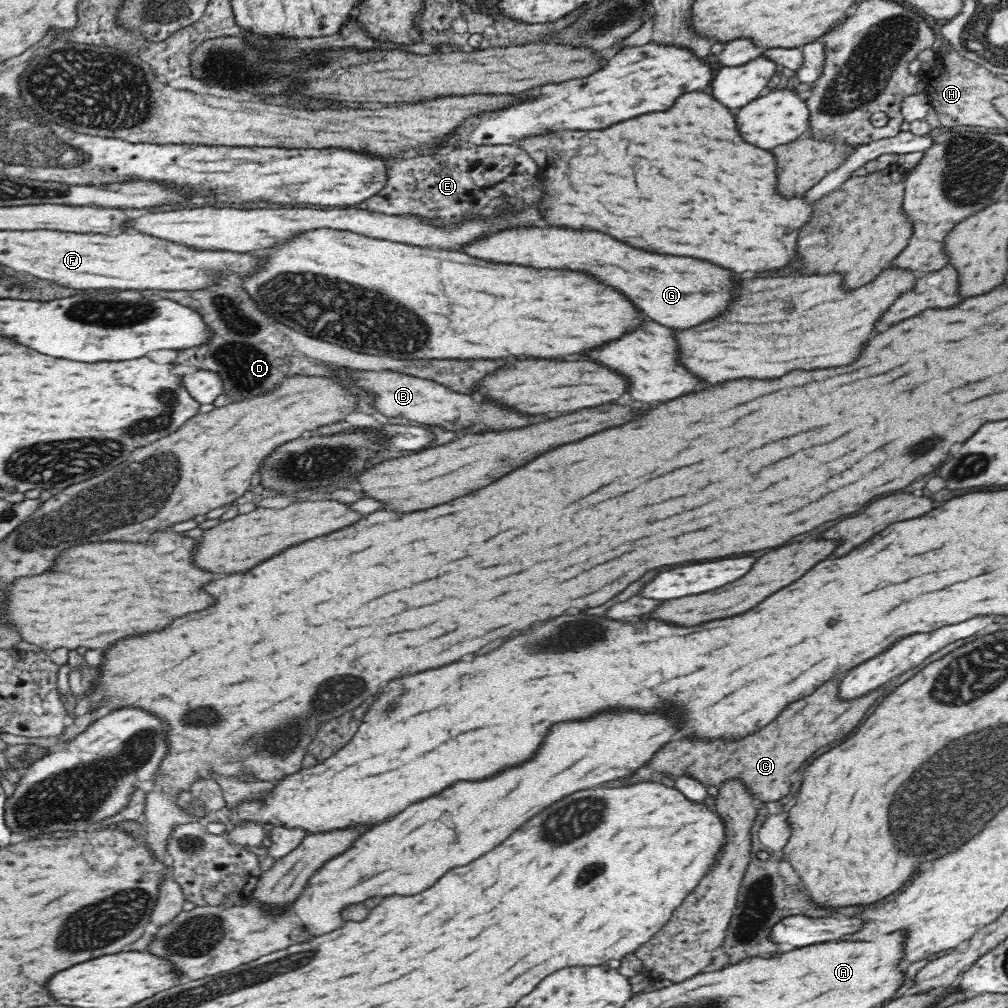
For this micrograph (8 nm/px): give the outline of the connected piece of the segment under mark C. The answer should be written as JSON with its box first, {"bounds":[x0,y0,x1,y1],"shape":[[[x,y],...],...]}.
{"bounds":[614,678,884,802],"shape":[[[838,678],[822,684],[818,692],[808,698],[802,698],[790,704],[772,724],[760,732],[740,740],[740,742],[692,742],[692,740],[674,740],[662,746],[650,764],[638,768],[634,776],[628,776],[614,784],[638,784],[638,780],[652,780],[652,776],[666,774],[678,778],[690,774],[704,786],[720,786],[726,780],[739,780],[749,790],[754,800],[774,802],[784,798],[790,792],[790,774],[794,774],[814,752],[828,746],[830,742],[842,740],[846,734],[858,726],[868,708],[878,696],[884,694],[884,688],[858,698],[858,700],[838,700]]]}

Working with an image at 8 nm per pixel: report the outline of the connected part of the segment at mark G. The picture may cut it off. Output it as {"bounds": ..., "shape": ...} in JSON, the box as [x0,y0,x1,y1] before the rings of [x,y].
{"bounds":[464,226,736,328],"shape":[[[554,226],[504,230],[470,244],[464,252],[502,264],[512,262],[532,268],[570,268],[590,272],[604,284],[614,286],[618,292],[628,296],[646,318],[670,328],[692,328],[718,318],[726,312],[736,292],[730,270],[704,260],[642,252],[600,232],[576,232]]]}

